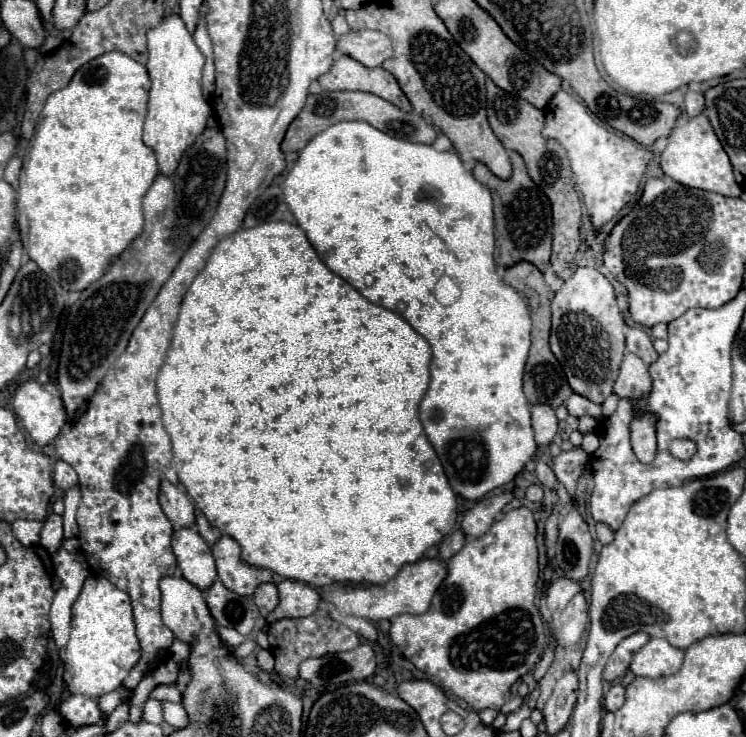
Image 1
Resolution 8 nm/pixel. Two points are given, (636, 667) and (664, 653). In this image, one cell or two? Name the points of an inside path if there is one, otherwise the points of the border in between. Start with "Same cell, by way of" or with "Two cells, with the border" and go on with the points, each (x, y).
Same cell, by way of (652, 670)

